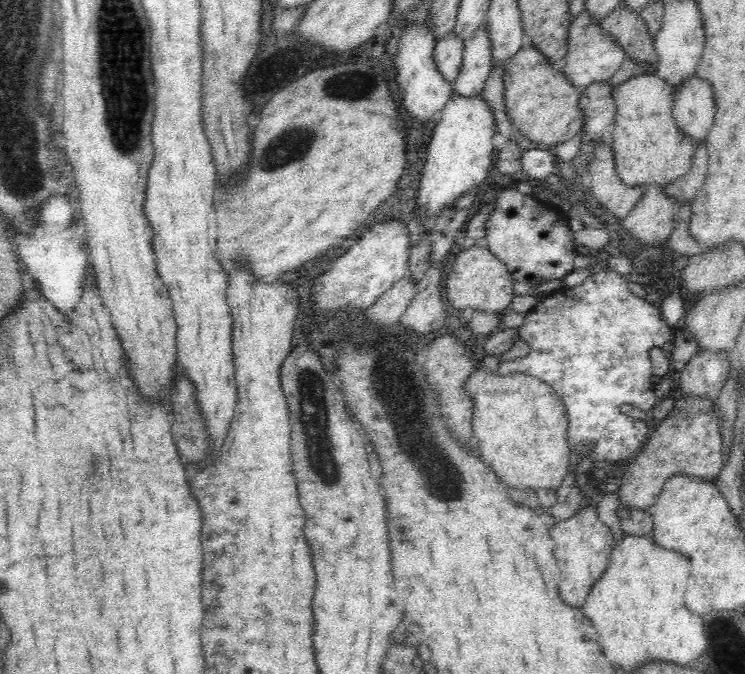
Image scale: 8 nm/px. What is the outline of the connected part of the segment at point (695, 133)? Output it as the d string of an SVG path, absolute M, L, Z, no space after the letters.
M692 75L684 79L673 92L673 115L679 130L686 135L690 135L694 142L700 142L706 138L706 134L712 128L714 122L714 112L716 112L716 104L714 104L714 92L712 92L712 84L708 80L702 80L698 76Z

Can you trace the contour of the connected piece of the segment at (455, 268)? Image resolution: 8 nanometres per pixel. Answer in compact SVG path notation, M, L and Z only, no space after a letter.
M473 245L456 255L447 273L445 288L448 302L458 310L474 308L475 311L504 312L514 298L514 283L506 263L492 254L487 246Z

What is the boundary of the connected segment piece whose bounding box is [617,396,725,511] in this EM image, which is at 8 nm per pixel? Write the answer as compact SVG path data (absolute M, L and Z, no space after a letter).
M682 398L676 400L674 408L657 424L644 448L637 451L630 464L623 468L619 478L622 484L618 495L620 505L630 505L634 510L648 510L656 504L657 496L663 484L672 476L690 476L691 478L710 479L716 476L725 466L722 458L722 423L717 418L719 407L708 398Z

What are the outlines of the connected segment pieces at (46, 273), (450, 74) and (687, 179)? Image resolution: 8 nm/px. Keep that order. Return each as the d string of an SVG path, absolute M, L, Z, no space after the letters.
M54 194L38 210L36 228L32 234L24 236L17 232L17 228L11 231L11 242L15 247L17 259L22 267L28 269L32 277L38 281L44 297L52 301L54 307L60 311L69 311L75 307L74 304L80 298L80 286L82 286L84 268L86 268L82 250L80 250L80 239L67 233L73 225L73 216L73 210L67 198L63 194L60 196Z
M447 32L434 46L434 63L446 81L453 83L458 76L463 60L465 42L458 33Z
M696 144L695 150L690 168L682 176L664 186L664 193L670 197L676 197L680 206L692 202L705 183L704 178L706 178L706 168L708 168L706 144Z

